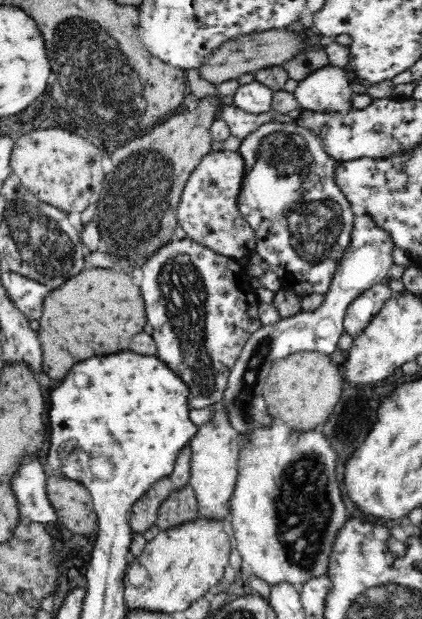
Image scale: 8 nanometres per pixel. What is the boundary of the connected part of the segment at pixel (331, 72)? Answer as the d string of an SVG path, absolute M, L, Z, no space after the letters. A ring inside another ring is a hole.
M330 65L298 81L293 95L301 108L347 111L354 109L350 105L350 97L354 95L350 84L344 76L343 68Z

